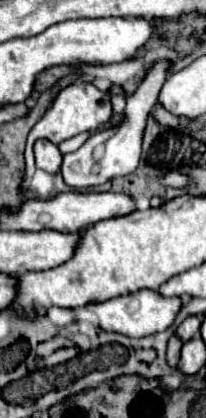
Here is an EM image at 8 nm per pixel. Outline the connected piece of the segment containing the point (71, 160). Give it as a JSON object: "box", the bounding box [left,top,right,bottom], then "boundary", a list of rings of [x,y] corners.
{"box":[63,60,169,190],"boundary":[[[159,60],[151,68],[151,72],[143,80],[143,84],[137,88],[137,92],[133,92],[127,98],[125,122],[121,126],[105,128],[101,132],[91,134],[89,140],[77,152],[63,156],[63,180],[65,180],[67,186],[71,186],[75,190],[87,190],[87,188],[105,184],[111,178],[127,176],[137,168],[139,158],[141,158],[141,134],[143,134],[147,116],[149,116],[149,110],[157,102],[157,94],[159,94],[163,82],[165,82],[167,68],[169,68],[169,64],[165,60]]]}

